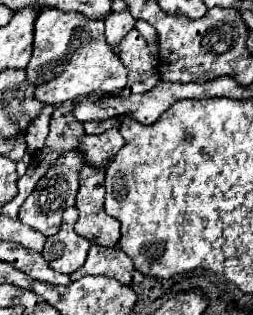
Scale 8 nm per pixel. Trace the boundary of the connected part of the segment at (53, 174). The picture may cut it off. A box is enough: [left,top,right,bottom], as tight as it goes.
[19,151,83,237]

